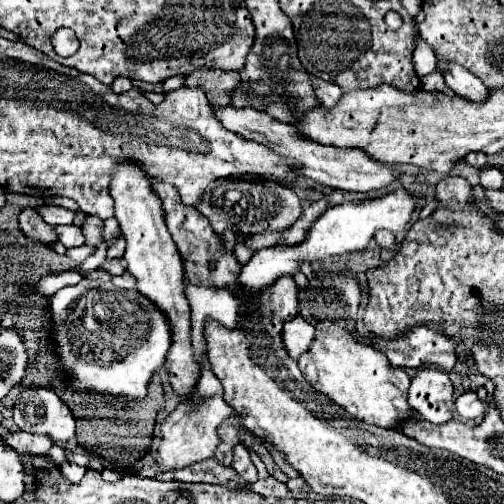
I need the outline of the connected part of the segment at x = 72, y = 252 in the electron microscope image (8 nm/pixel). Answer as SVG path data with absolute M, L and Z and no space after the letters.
M78 246L78 248L68 248L68 250L66 250L66 256L72 258L72 260L76 260L76 262L82 262L82 260L86 260L92 252L94 252L92 246Z

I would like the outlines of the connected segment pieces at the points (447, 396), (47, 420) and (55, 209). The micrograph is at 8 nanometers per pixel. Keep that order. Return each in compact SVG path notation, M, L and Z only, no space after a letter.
M420 368L412 378L408 402L424 420L432 424L448 422L454 408L454 386L448 374L438 368Z
M50 390L22 392L12 408L14 422L20 430L48 436L52 442L68 442L74 438L76 422L68 406Z
M40 206L38 210L44 210L44 218L50 226L72 224L72 220L74 220L74 212L62 208L62 206Z

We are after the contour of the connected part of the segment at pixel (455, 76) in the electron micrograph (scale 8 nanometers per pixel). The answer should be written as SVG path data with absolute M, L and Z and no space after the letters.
M458 64L446 66L444 80L460 98L466 98L470 102L482 102L490 94L490 90L482 84L480 78L476 78L474 74L470 74L466 68Z

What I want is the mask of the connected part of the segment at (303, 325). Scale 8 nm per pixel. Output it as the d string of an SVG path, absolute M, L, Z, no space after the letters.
M300 316L284 322L282 342L286 352L290 352L290 358L298 358L298 354L304 354L308 346L312 346L314 342L314 334L316 334L316 328Z

